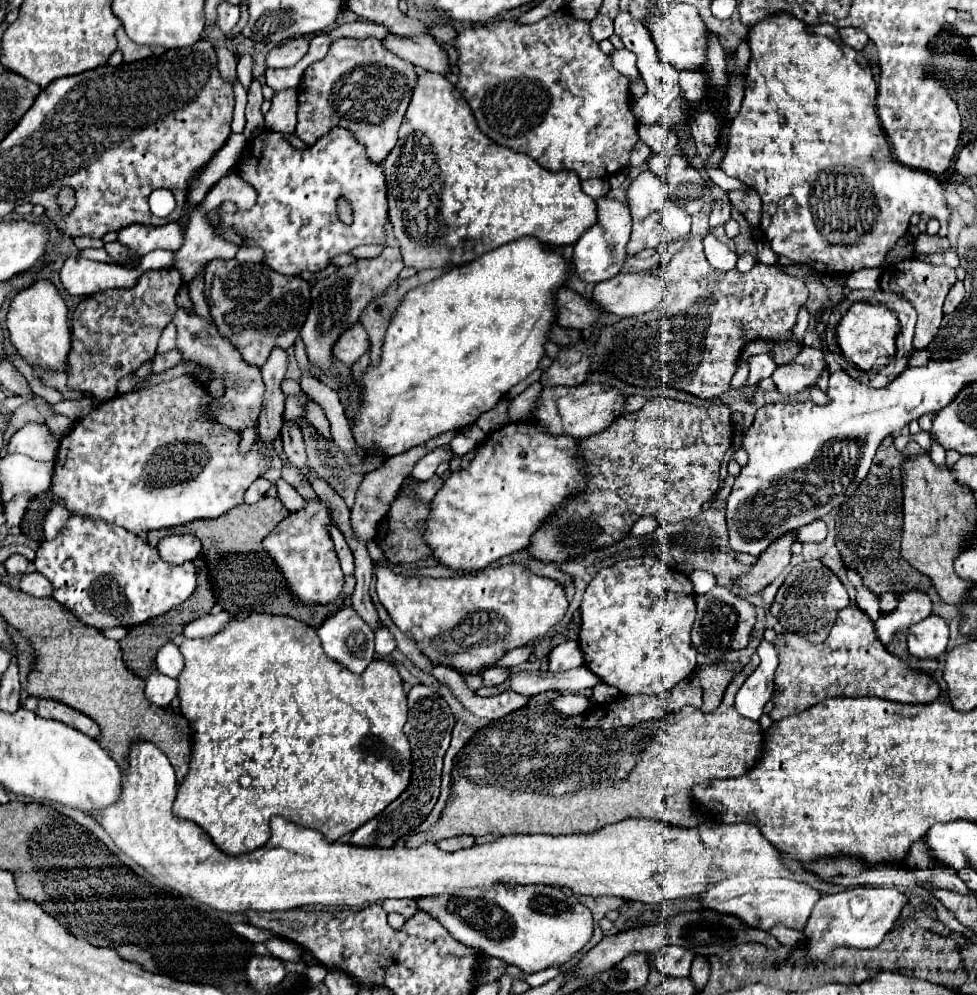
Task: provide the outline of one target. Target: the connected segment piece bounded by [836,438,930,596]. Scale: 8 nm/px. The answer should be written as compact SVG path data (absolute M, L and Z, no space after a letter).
M890 438L884 440L880 448L876 450L868 476L862 480L856 492L838 508L838 514L836 514L836 546L842 554L844 566L848 570L856 570L862 576L864 586L878 596L884 592L904 594L908 590L926 590L930 586L930 578L918 572L916 568L912 568L900 556L900 532L902 532L902 482L900 482L902 472L900 468L902 468L902 460L904 460L904 454L894 448L892 440Z

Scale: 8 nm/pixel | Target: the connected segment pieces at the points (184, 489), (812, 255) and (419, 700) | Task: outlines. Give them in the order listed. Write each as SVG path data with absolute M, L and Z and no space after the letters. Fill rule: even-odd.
M180 376L100 404L88 416L80 418L62 438L50 486L54 498L72 516L116 524L136 536L146 536L152 530L180 526L200 518L218 518L242 504L244 492L262 476L268 458L258 444L254 444L248 454L240 454L240 436L222 424L206 420L202 412L202 404L206 402L208 394L204 388L200 388L192 376Z
M780 14L780 16L772 16L772 18L762 20L760 24L756 24L756 28L752 28L748 32L748 42L750 42L752 56L750 56L750 64L748 64L748 70L746 70L746 76L744 76L746 94L744 94L742 108L740 108L738 116L732 120L732 138L728 142L728 150L722 158L720 168L728 176L746 182L748 186L752 186L758 192L758 196L762 200L762 208L764 208L760 230L764 232L764 236L768 238L772 250L778 256L784 256L784 258L788 258L790 262L796 262L796 264L800 264L800 262L810 264L818 272L856 272L860 268L880 268L884 264L884 258L890 252L890 248L906 234L912 214L920 214L920 216L926 214L928 218L936 218L940 222L940 226L948 230L950 208L946 204L942 182L938 182L938 178L932 176L932 174L908 168L894 160L892 154L890 154L887 135L880 126L878 116L876 116L878 86L874 82L872 70L870 70L866 58L860 52L856 52L854 48L846 46L840 40L840 34L834 26L830 26L830 24L808 26L800 20L796 20L794 16ZM772 212L776 212L776 214L778 212L794 214L794 218L788 220L784 226L778 226L778 224L774 224L774 214Z
M414 686L408 694L408 720L404 724L404 734L410 738L412 754L412 780L410 786L400 794L384 812L376 818L362 824L350 838L354 844L366 846L392 846L398 838L416 830L424 818L432 812L438 794L440 794L440 774L442 774L442 758L450 744L450 734L454 728L454 716L446 700L430 686Z

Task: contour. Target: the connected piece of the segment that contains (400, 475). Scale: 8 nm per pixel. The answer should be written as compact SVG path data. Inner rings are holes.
M458 430L438 434L438 436L434 436L432 440L424 442L424 444L420 444L420 446L410 448L410 450L404 452L404 454L390 456L380 468L376 468L376 470L372 470L372 472L368 472L368 474L364 476L364 482L360 484L360 488L358 488L358 492L356 492L356 504L354 504L352 510L350 510L350 526L352 526L352 532L354 532L354 538L356 538L356 540L360 540L360 542L366 544L366 542L370 542L370 540L376 538L376 532L378 532L380 522L386 518L392 500L398 496L400 486L402 486L404 478L412 472L414 464L416 464L422 456L426 456L430 450L434 450L434 448L438 448L438 446L448 446L448 444L452 442L452 438L456 436L456 432L458 432Z

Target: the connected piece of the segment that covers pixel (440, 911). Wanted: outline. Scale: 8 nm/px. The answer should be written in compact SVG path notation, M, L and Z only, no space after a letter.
M494 884L490 888L462 888L454 894L416 898L418 912L436 918L454 940L480 954L500 958L526 974L568 962L592 936L592 914L576 898L546 884Z

